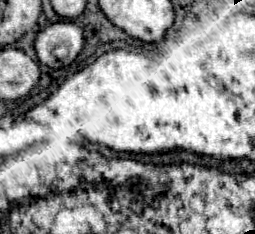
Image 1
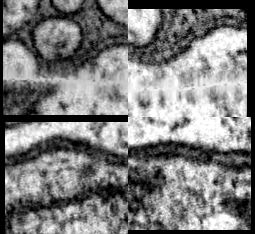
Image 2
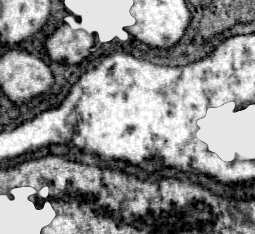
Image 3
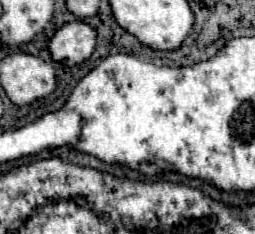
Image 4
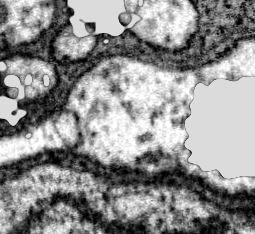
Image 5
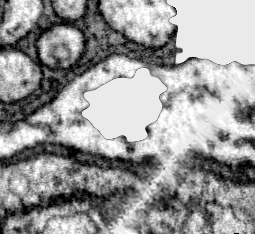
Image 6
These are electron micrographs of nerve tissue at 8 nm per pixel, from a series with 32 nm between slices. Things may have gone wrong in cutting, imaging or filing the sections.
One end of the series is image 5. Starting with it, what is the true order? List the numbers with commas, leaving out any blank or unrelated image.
5, 4, 3, 6, 1, 2

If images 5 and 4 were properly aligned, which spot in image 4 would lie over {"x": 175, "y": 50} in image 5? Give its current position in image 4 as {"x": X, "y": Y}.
{"x": 174, "y": 52}

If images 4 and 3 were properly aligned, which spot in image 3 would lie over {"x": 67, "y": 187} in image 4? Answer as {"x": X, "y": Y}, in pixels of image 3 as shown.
{"x": 67, "y": 187}

